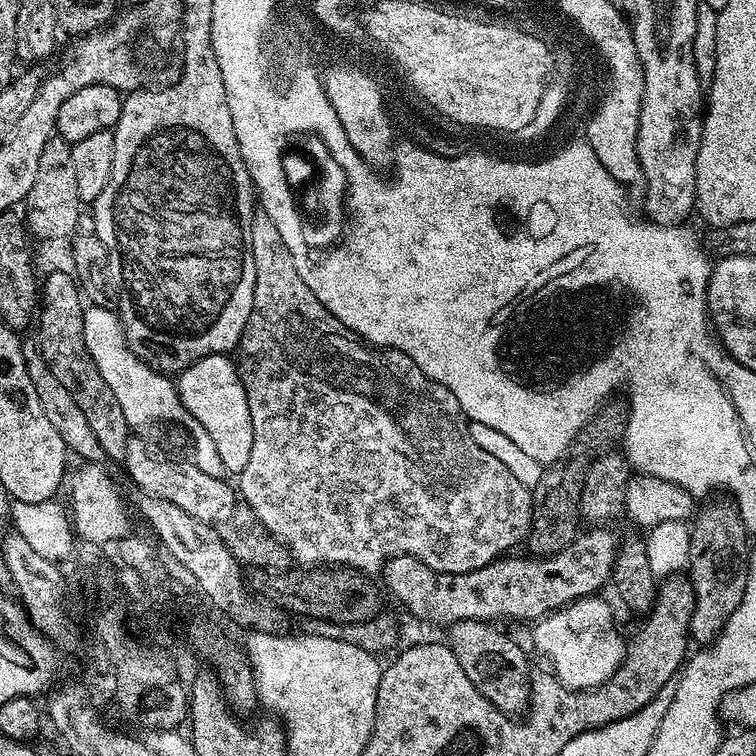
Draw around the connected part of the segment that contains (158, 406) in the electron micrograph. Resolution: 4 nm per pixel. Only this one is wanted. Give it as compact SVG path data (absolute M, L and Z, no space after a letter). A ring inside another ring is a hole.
M105 308L84 309L84 337L90 350L90 358L94 358L94 366L98 366L98 374L102 374L106 386L118 398L118 406L126 414L129 429L136 430L140 423L160 422L160 412L168 412L168 404L164 404L164 396L160 396L160 388L168 388L172 383L163 372L155 372L146 362L142 362L124 342L124 324L116 312Z

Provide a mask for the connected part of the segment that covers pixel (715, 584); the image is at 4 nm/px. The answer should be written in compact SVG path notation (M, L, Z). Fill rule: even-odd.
M709 499L704 509L697 511L694 516L696 526L689 534L689 556L686 567L686 579L692 585L694 594L694 610L690 618L688 627L689 637L696 640L697 645L708 646L720 635L721 630L726 626L730 614L738 610L738 602L742 602L744 591L746 590L746 578L748 577L748 553L750 551L750 534L744 529L744 523L740 517L740 512L736 509L735 503L731 499L724 500Z

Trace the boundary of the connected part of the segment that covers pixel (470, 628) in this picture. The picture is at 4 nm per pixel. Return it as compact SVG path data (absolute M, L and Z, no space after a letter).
M459 620L447 625L446 643L454 658L458 658L458 666L466 670L466 678L474 682L478 694L505 716L516 718L527 713L530 703L528 660L523 650L496 628L499 627L495 623L485 620Z

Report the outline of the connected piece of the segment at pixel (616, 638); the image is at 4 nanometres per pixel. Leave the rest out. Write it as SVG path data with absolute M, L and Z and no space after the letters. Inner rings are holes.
M600 596L572 601L535 623L534 644L550 660L550 670L560 684L588 691L604 684L624 660L625 637L616 632L609 604Z

